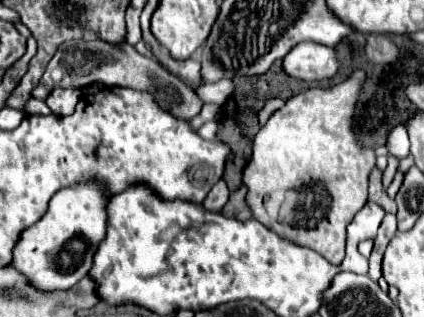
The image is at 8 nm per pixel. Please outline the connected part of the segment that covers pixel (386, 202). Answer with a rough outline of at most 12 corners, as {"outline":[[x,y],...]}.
{"outline":[[383,171],[369,175],[369,199],[387,213],[397,213],[395,201],[383,189]]}

